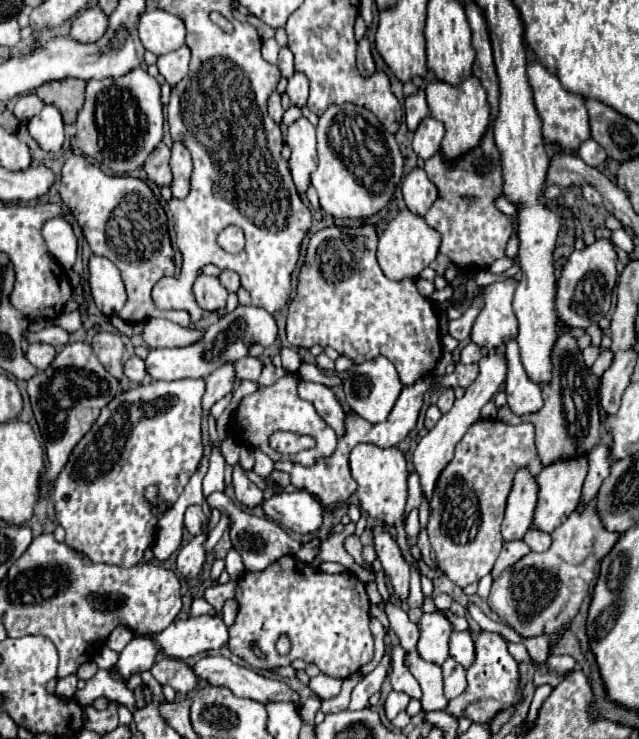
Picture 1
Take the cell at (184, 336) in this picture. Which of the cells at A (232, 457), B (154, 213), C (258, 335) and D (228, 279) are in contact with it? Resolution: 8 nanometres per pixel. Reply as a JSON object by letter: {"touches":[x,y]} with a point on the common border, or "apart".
{"A":"apart","B":{"touches":[168,320]},"C":{"touches":[181,346]},"D":"apart"}

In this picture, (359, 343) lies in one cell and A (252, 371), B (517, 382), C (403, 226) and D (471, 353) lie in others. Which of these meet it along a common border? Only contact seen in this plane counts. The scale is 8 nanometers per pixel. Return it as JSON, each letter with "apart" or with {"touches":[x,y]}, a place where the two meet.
{"A":"apart","B":"apart","C":{"touches":[382,269]},"D":"apart"}

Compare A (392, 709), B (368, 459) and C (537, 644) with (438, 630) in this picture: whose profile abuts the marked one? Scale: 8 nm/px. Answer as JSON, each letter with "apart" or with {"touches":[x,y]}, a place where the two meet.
{"A":"apart","B":{"touches":[443,615]},"C":"apart"}

